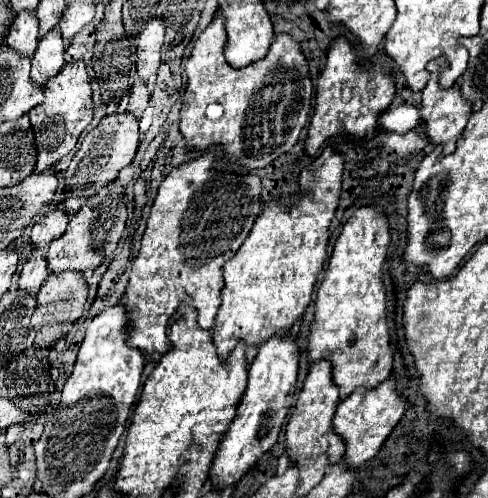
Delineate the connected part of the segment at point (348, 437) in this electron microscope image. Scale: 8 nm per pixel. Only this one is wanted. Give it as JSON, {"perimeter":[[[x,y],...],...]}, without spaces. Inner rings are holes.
{"perimeter":[[[392,376],[388,380],[384,380],[378,388],[374,388],[374,390],[360,388],[352,396],[348,396],[344,402],[340,402],[338,410],[334,414],[334,420],[332,420],[332,428],[346,442],[344,464],[350,470],[356,470],[364,462],[374,458],[378,454],[378,450],[382,448],[382,444],[386,442],[386,438],[390,436],[390,432],[394,430],[394,426],[404,416],[404,412],[406,412],[406,402],[396,392],[396,380]],[[362,392],[366,396],[360,396]]]}

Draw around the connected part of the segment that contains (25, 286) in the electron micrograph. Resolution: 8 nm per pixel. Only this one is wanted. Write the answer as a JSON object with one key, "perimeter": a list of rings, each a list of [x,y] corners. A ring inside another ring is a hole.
{"perimeter":[[[34,250],[32,256],[26,260],[22,274],[20,274],[20,290],[26,292],[36,292],[44,278],[48,276],[48,266],[46,266],[46,250]]]}

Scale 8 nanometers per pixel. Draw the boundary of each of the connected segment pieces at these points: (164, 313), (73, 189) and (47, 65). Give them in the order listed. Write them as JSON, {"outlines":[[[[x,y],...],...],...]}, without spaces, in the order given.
{"outlines":[[[[206,152],[194,162],[186,162],[174,168],[166,180],[158,188],[158,196],[154,200],[146,232],[142,236],[142,248],[138,258],[130,270],[130,282],[126,286],[124,306],[128,312],[128,338],[126,344],[130,348],[138,348],[140,352],[164,354],[168,350],[168,318],[176,312],[180,304],[188,304],[198,312],[200,328],[212,328],[214,316],[220,308],[220,290],[224,286],[222,266],[238,252],[242,242],[252,230],[254,220],[262,210],[260,202],[260,178],[256,174],[218,174],[212,168],[214,154]]],[[[116,112],[116,120],[100,120],[98,126],[86,134],[80,150],[76,152],[76,156],[72,158],[66,170],[64,206],[68,208],[68,214],[76,212],[76,208],[80,208],[80,204],[84,204],[88,196],[104,188],[104,184],[116,180],[118,172],[134,160],[138,146],[140,146],[140,138],[138,138],[138,118],[136,116],[132,116],[130,112],[122,112],[122,114]]],[[[58,28],[48,32],[32,56],[32,80],[44,84],[64,66],[64,40]]]]}

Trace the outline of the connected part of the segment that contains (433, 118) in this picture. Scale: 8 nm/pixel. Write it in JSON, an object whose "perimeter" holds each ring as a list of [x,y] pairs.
{"perimeter":[[[434,60],[428,62],[428,72],[430,72],[430,80],[426,84],[426,88],[422,90],[422,120],[426,122],[426,138],[430,144],[434,146],[442,146],[444,154],[454,152],[456,148],[456,140],[460,138],[462,130],[466,128],[466,122],[472,114],[472,108],[466,104],[466,100],[460,96],[460,90],[456,86],[442,90],[438,86],[438,72],[440,68],[444,68],[444,60]]]}

